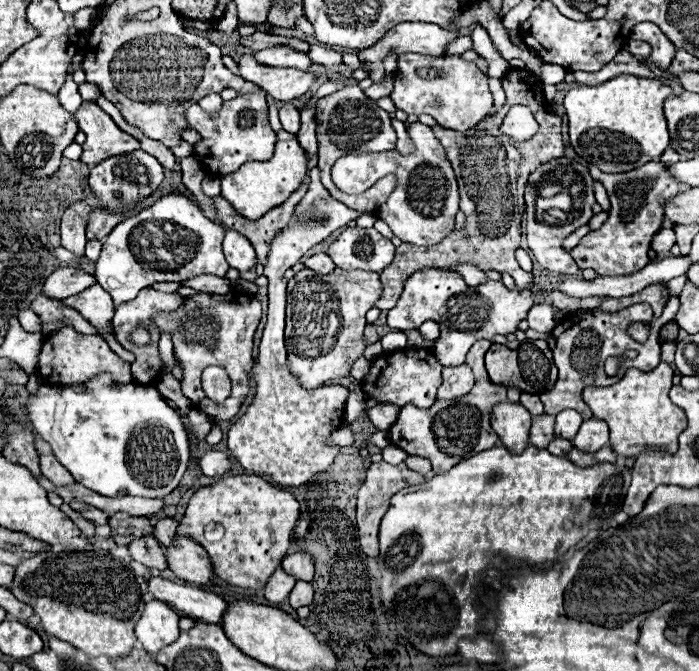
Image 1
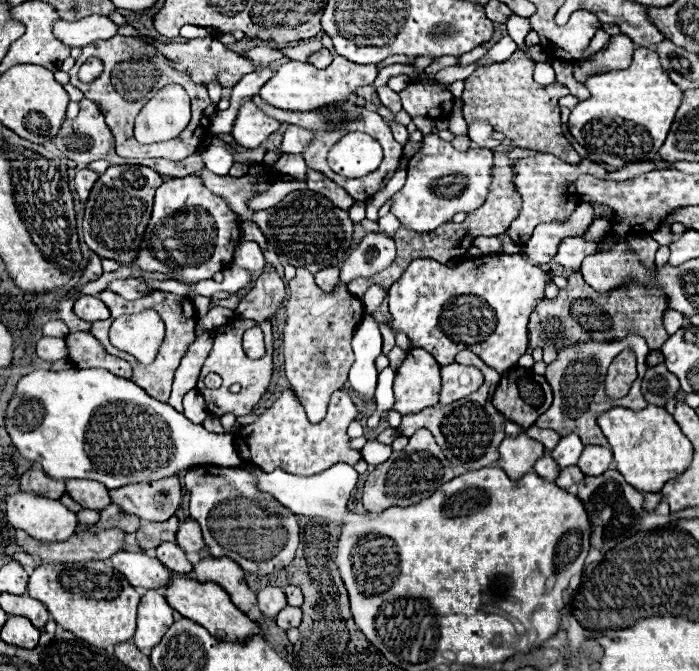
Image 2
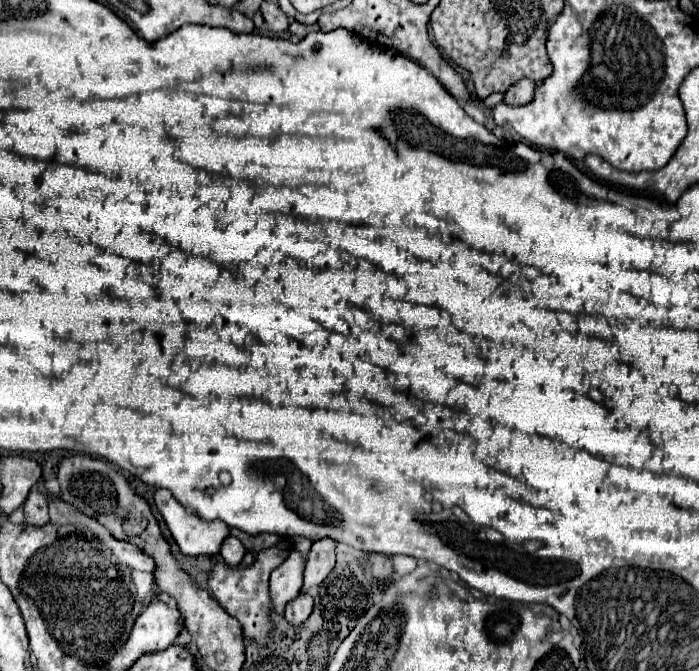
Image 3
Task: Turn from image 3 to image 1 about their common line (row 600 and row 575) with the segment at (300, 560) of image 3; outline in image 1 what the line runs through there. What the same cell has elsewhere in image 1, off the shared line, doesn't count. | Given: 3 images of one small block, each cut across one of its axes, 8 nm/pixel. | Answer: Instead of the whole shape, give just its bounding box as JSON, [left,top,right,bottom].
[264,568,296,604]

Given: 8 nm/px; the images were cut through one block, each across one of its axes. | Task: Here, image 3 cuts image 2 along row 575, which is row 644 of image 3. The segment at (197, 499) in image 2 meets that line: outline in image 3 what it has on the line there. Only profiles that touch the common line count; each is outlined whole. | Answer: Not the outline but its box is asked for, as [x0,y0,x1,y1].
[208,540,292,646]

